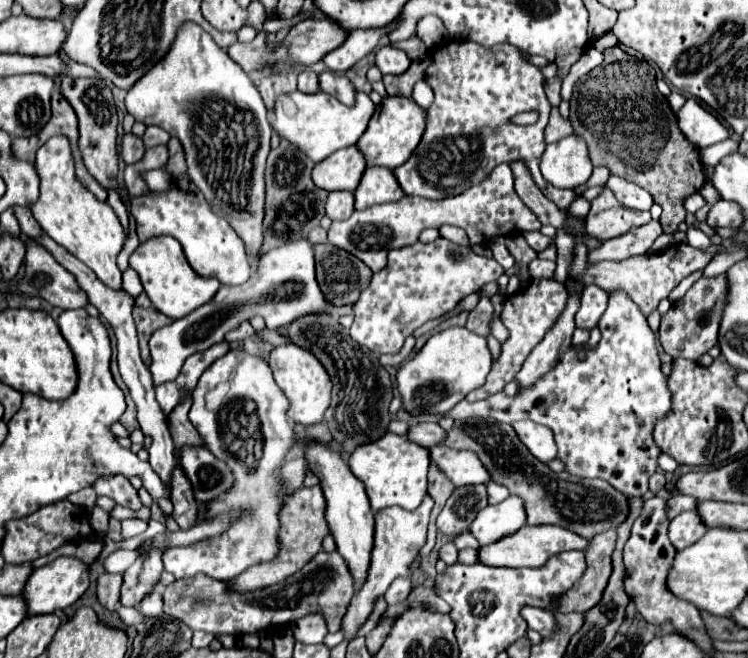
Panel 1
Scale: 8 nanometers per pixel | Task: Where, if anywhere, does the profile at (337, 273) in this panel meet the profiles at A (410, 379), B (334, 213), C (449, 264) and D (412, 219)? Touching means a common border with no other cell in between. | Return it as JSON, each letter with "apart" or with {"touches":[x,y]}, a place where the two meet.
{"A":"apart","B":"apart","C":{"touches":[364,289]},"D":{"touches":[352,254]}}

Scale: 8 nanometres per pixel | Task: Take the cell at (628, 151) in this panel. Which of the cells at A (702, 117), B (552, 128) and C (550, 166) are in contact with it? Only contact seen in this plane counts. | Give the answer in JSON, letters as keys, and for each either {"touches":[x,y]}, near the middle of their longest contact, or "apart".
{"A":{"touches":[684,134]},"B":{"touches":[571,124]},"C":{"touches":[586,146]}}

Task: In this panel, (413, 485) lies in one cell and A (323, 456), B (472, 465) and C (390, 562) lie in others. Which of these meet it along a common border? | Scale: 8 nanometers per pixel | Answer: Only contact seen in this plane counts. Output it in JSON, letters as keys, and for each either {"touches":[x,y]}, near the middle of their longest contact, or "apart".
{"A":{"touches":[361,483]},"B":{"touches":[429,457]},"C":{"touches":[402,507]}}

